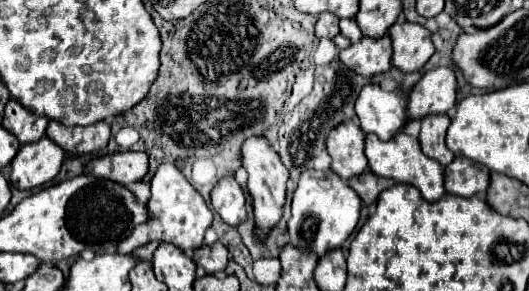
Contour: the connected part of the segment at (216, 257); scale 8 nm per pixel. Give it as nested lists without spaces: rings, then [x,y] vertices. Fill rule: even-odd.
[[[215,242],[213,246],[203,244],[193,252],[193,262],[205,270],[205,274],[223,274],[229,262],[229,250],[225,250],[221,242]]]

